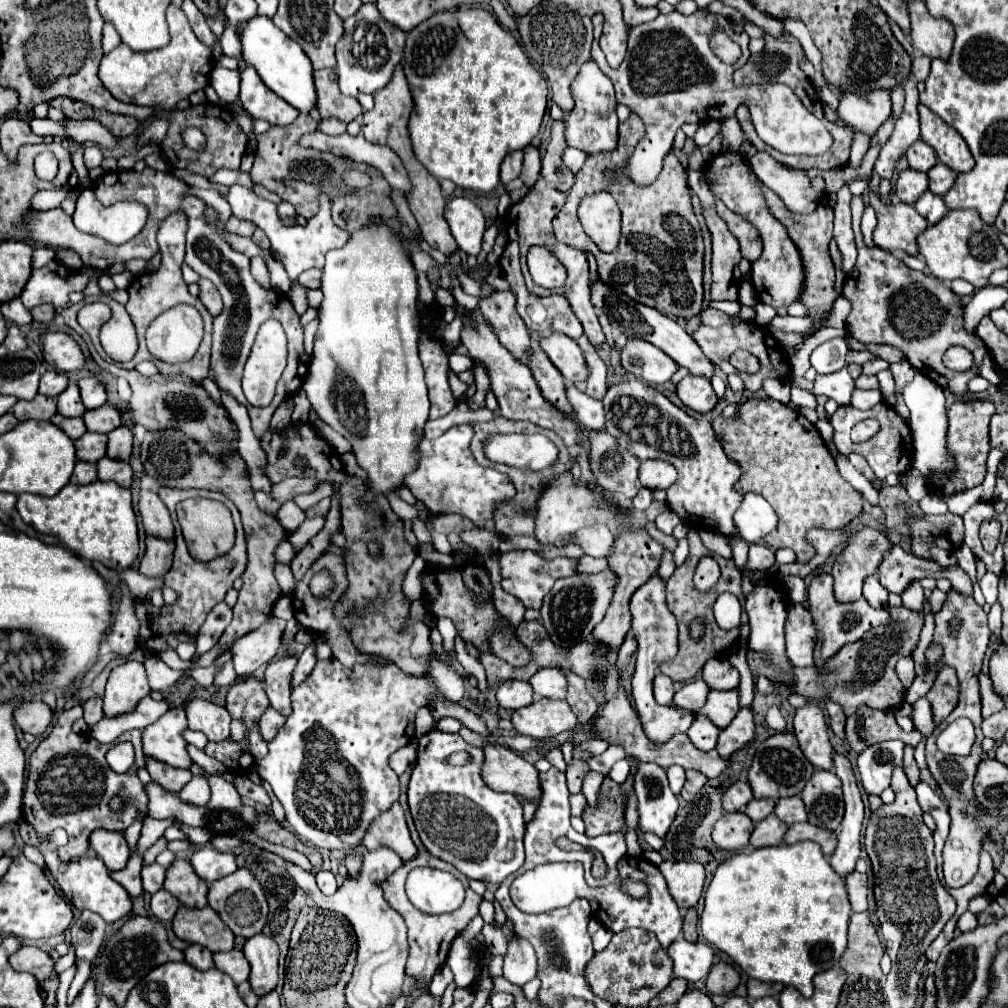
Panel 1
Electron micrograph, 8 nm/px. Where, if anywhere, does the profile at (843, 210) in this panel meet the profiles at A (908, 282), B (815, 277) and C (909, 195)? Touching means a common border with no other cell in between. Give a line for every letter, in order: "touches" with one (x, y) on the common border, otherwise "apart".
A: touches (854, 236)
B: touches (833, 221)
C: apart

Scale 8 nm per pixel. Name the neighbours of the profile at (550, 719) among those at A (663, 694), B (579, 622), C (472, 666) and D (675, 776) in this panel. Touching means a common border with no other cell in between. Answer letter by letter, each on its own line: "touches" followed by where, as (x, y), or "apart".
A: apart
B: apart
C: apart
D: apart

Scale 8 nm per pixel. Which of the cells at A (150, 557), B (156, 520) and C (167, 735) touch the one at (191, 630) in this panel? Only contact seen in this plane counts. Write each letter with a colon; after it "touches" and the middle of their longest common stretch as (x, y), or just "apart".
A: touches (172, 558)
B: touches (168, 511)
C: apart

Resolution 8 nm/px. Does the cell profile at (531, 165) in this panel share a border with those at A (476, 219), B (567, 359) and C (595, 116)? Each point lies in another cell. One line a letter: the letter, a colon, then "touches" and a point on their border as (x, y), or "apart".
A: apart
B: apart
C: apart

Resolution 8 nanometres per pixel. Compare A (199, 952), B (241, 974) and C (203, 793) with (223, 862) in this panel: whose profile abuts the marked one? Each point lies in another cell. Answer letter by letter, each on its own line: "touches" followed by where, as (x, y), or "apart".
A: apart
B: apart
C: apart

